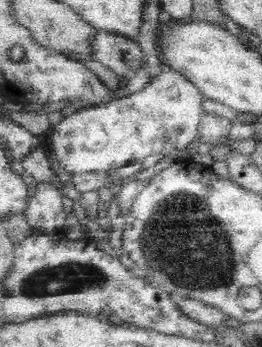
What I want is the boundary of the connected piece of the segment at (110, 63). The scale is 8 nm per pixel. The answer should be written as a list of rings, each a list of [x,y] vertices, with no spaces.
[[[107,30],[94,32],[88,51],[91,60],[101,62],[126,80],[130,78],[130,74],[136,74],[140,70],[143,58],[143,50],[138,42]]]

